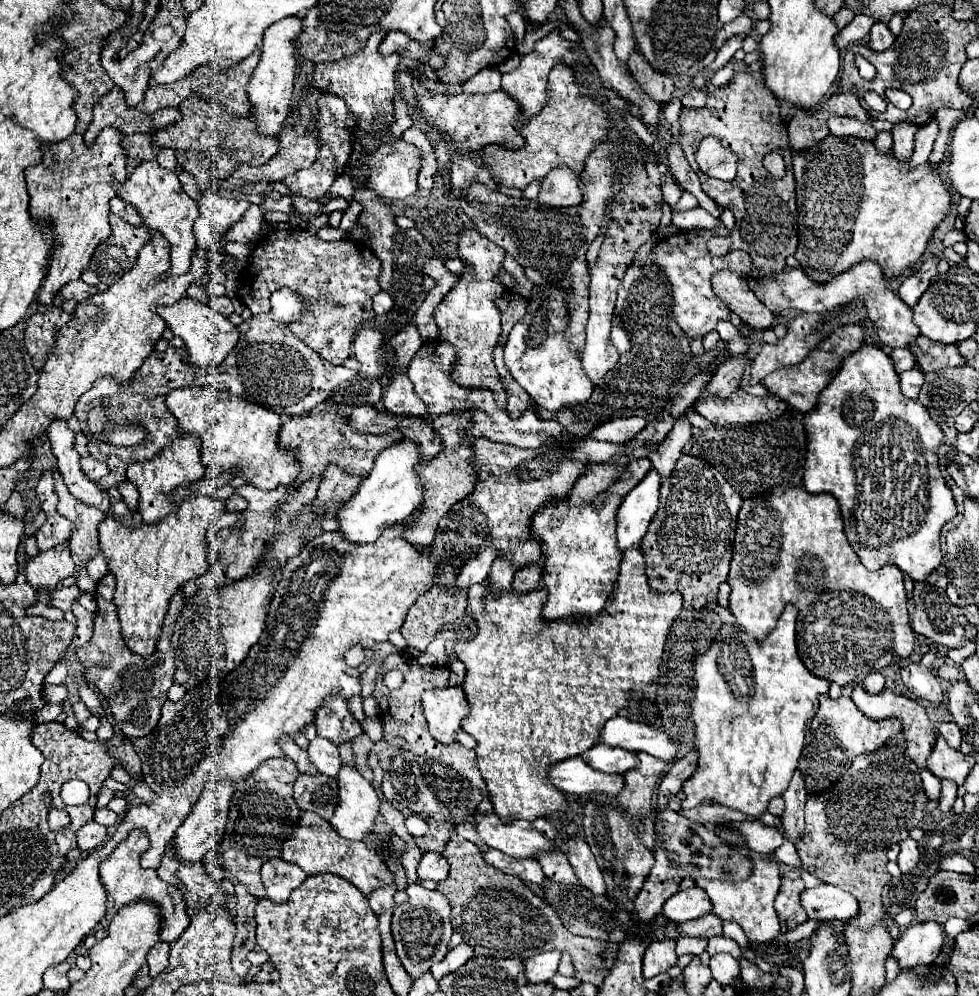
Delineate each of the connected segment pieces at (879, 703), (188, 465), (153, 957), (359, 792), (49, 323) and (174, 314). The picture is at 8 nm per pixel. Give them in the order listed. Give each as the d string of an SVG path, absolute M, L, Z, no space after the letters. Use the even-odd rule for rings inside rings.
M855 687L853 691L851 691L851 699L853 699L853 703L857 705L857 709L865 715L865 717L869 717L869 719L889 719L889 717L895 717L895 719L899 719L901 721L901 725L903 725L903 735L905 735L905 755L913 761L913 763L917 763L917 767L919 769L925 769L925 761L927 761L927 757L931 755L931 751L933 751L933 747L935 747L935 739L937 739L937 733L935 733L935 729L933 729L933 725L931 725L931 721L929 721L929 717L927 717L927 713L925 713L925 709L917 703L917 701L913 701L913 699L909 699L909 697L903 697L903 695L897 695L897 693L893 693L893 691L889 691L889 689L885 689L885 691L881 691L879 695L869 695L867 691L863 691L863 687Z
M177 437L169 447L165 447L165 451L161 451L161 455L157 455L157 459L153 459L153 463L139 463L139 465L129 467L127 479L139 491L139 513L141 513L143 523L151 525L151 523L157 523L163 517L175 513L177 503L173 501L171 493L181 485L189 485L189 483L195 483L195 481L207 477L205 467L201 467L201 455L197 455L197 447L201 447L201 443L197 443L197 439Z
M155 943L151 951L147 953L147 965L149 965L149 975L157 977L165 967L167 967L167 955L169 955L169 945L167 943Z
M343 765L339 775L339 805L331 817L331 827L347 841L365 841L379 815L379 797L357 769Z
M53 305L47 313L35 313L27 319L25 331L25 347L33 359L33 367L37 371L43 369L43 363L49 351L55 347L55 335L61 325L67 325L71 315L67 315L61 307Z
M185 297L169 307L161 307L161 315L163 315L163 321L167 323L167 327L173 331L173 335L183 339L187 353L189 353L187 363L193 367L221 365L223 359L229 355L229 351L239 341L239 331L227 317L215 313L209 305L199 303L191 297Z

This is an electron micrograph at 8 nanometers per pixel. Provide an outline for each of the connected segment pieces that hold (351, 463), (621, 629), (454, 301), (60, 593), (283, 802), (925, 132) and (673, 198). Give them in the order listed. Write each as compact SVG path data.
M319 413L309 417L285 417L283 429L279 433L279 447L295 453L295 461L301 467L297 479L293 481L291 489L301 487L307 479L315 475L323 475L325 469L335 463L343 473L365 477L369 475L369 467L373 467L373 459L385 447L399 443L403 439L401 431L391 431L385 435L357 435L349 431L347 417L333 415L333 413Z
M635 547L633 551L625 551L625 555L621 557L621 571L619 571L619 579L615 583L615 589L613 589L611 597L607 599L605 609L593 621L551 621L551 623L545 623L541 619L541 609L545 605L545 599L547 599L547 591L545 589L537 589L537 591L525 593L525 595L517 595L513 591L507 591L503 595L493 597L493 595L487 595L487 587L489 587L487 581L481 583L481 585L469 587L467 597L469 597L471 615L473 615L473 619L477 623L477 633L475 633L473 639L469 639L469 641L457 641L453 645L459 661L463 661L465 667L467 667L467 675L465 675L467 679L463 681L463 691L465 691L465 699L469 703L469 715L461 721L461 727L471 737L475 737L475 741L477 741L477 747L475 747L477 767L479 767L483 779L485 779L485 785L487 785L487 791L489 791L489 799L491 799L491 803L493 803L499 819L505 825L513 823L517 819L535 821L539 817L547 817L547 815L557 813L557 811L567 811L567 799L565 799L565 795L547 779L547 771L549 771L551 765L555 765L559 761L565 761L569 757L575 757L575 755L583 755L587 749L591 749L593 745L597 745L605 721L609 717L615 717L617 711L625 709L631 699L637 699L637 701L655 701L657 691L659 691L657 681L661 681L661 679L693 679L695 665L691 663L691 657L689 659L675 657L675 653L673 653L671 655L671 663L663 665L663 653L665 653L665 643L667 643L667 637L669 637L669 629L671 629L673 621L677 619L677 615L683 609L681 595L679 593L659 595L659 593L651 591L651 587L647 587L645 561L643 561L643 555L641 555L639 547Z
M465 229L459 239L459 259L465 263L465 271L461 273L455 287L443 297L443 301L433 311L435 323L439 327L439 341L447 341L455 347L457 361L449 371L451 379L467 389L479 387L493 391L495 403L501 409L507 407L507 395L493 367L493 347L497 345L497 335L501 333L501 315L493 299L497 299L497 295L505 291L505 287L497 279L499 271L503 269L503 257L505 251L501 251L501 247L485 239L479 231Z
M71 585L71 587L57 587L57 589L51 593L53 607L59 607L61 611L69 611L79 593L81 593L81 591L79 591L77 585Z
M285 757L267 759L243 783L237 785L231 797L229 821L219 843L221 869L229 871L231 877L245 885L247 891L257 899L265 897L265 887L259 877L261 865L281 855L283 843L293 837L293 829L301 819L301 809L293 801L293 783L297 775L299 771L293 761Z
M933 121L925 123L925 127L919 127L919 131L915 133L915 151L909 159L909 167L921 167L927 163L929 155L931 155L931 149L933 149L933 143L935 143L935 137L939 133L939 127Z
M661 175L661 193L665 203L669 205L675 205L681 199L681 187L675 183L671 175Z

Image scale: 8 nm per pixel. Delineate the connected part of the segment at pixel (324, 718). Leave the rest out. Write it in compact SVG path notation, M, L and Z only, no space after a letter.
M331 697L323 703L323 707L315 715L315 727L317 735L329 739L335 745L341 745L345 741L353 741L359 737L361 725L353 719L353 715L347 709L347 701Z

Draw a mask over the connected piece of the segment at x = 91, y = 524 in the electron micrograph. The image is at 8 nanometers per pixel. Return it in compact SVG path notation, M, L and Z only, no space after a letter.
M55 471L53 477L55 477L55 493L59 495L57 511L73 523L73 535L69 539L69 549L75 557L79 557L79 561L89 561L99 553L97 525L105 519L105 515L95 507L79 503L69 493L59 471Z

